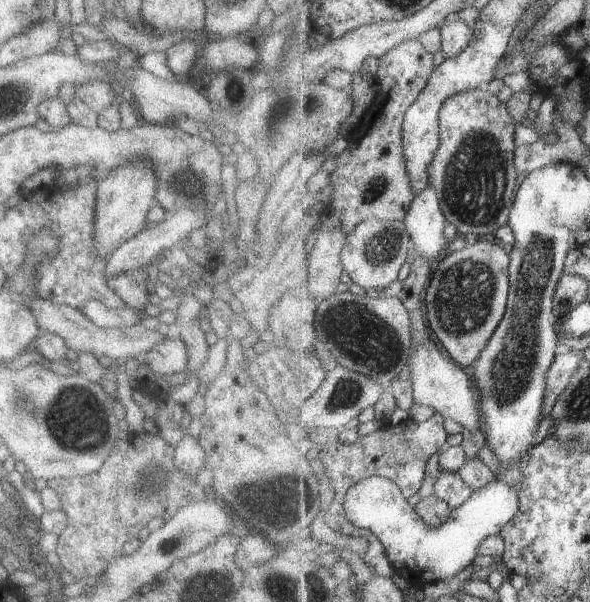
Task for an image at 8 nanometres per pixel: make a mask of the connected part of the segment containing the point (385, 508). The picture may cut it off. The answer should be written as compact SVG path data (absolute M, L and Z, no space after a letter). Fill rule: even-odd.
M368 477L350 488L345 496L345 511L350 522L361 529L371 530L384 545L395 572L402 576L411 586L424 586L427 582L440 582L446 578L457 576L463 578L468 572L474 558L478 555L481 544L492 535L500 534L505 524L508 524L520 506L520 489L503 483L498 478L488 484L482 491L476 491L462 506L456 507L442 526L431 527L415 507L406 502L404 491L386 477Z

